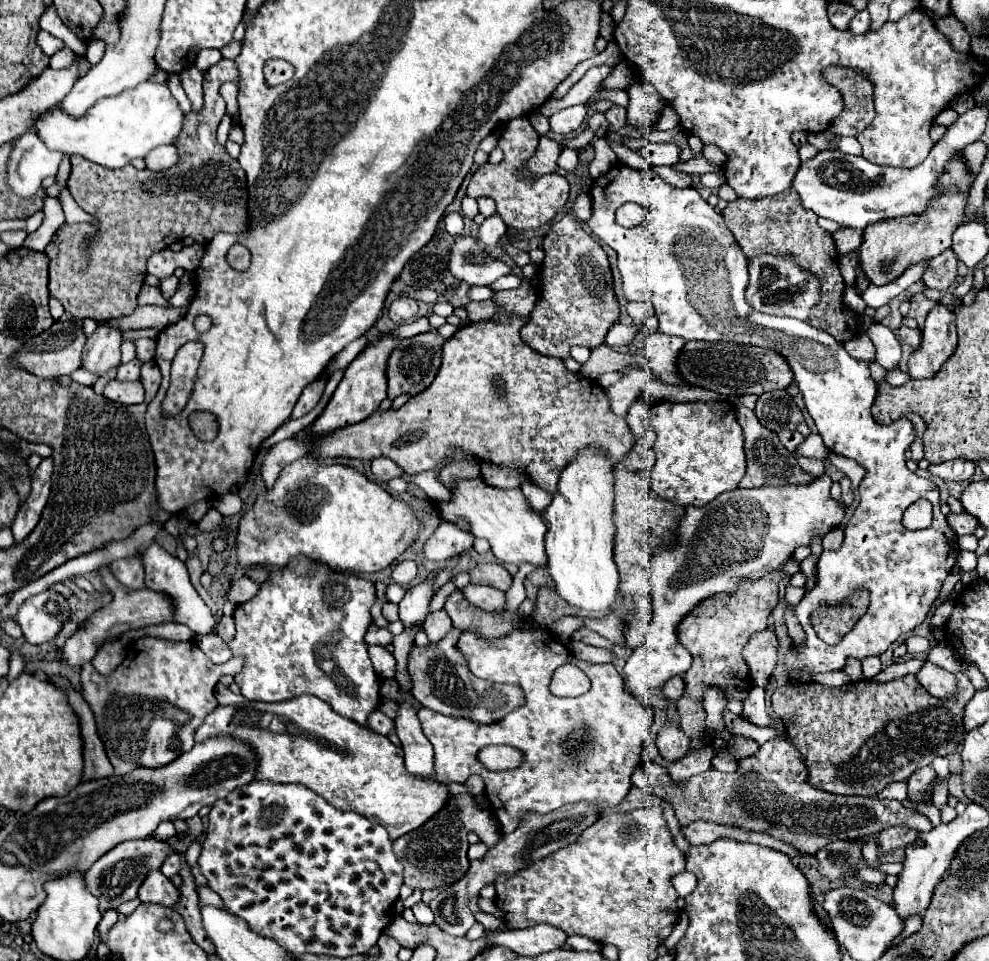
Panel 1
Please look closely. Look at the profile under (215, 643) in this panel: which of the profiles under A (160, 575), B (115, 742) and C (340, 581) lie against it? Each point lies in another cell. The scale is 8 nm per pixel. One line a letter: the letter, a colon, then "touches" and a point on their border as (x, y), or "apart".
A: touches (204, 633)
B: touches (209, 657)
C: touches (229, 649)

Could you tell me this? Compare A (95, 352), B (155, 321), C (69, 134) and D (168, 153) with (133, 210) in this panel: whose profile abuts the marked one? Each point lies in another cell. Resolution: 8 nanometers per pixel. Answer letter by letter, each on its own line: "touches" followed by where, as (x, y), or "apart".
A: touches (103, 320)
B: touches (126, 315)
C: touches (98, 163)
D: touches (171, 166)

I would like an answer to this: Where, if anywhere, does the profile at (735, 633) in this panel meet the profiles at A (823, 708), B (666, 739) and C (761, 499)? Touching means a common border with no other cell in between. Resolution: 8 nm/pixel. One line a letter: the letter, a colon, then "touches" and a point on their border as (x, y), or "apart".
A: apart
B: touches (683, 732)
C: touches (695, 607)

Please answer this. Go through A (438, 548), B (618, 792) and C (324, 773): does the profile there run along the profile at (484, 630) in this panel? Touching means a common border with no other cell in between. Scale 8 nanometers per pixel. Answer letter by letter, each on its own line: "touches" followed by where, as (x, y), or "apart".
A: apart
B: touches (494, 639)
C: apart

